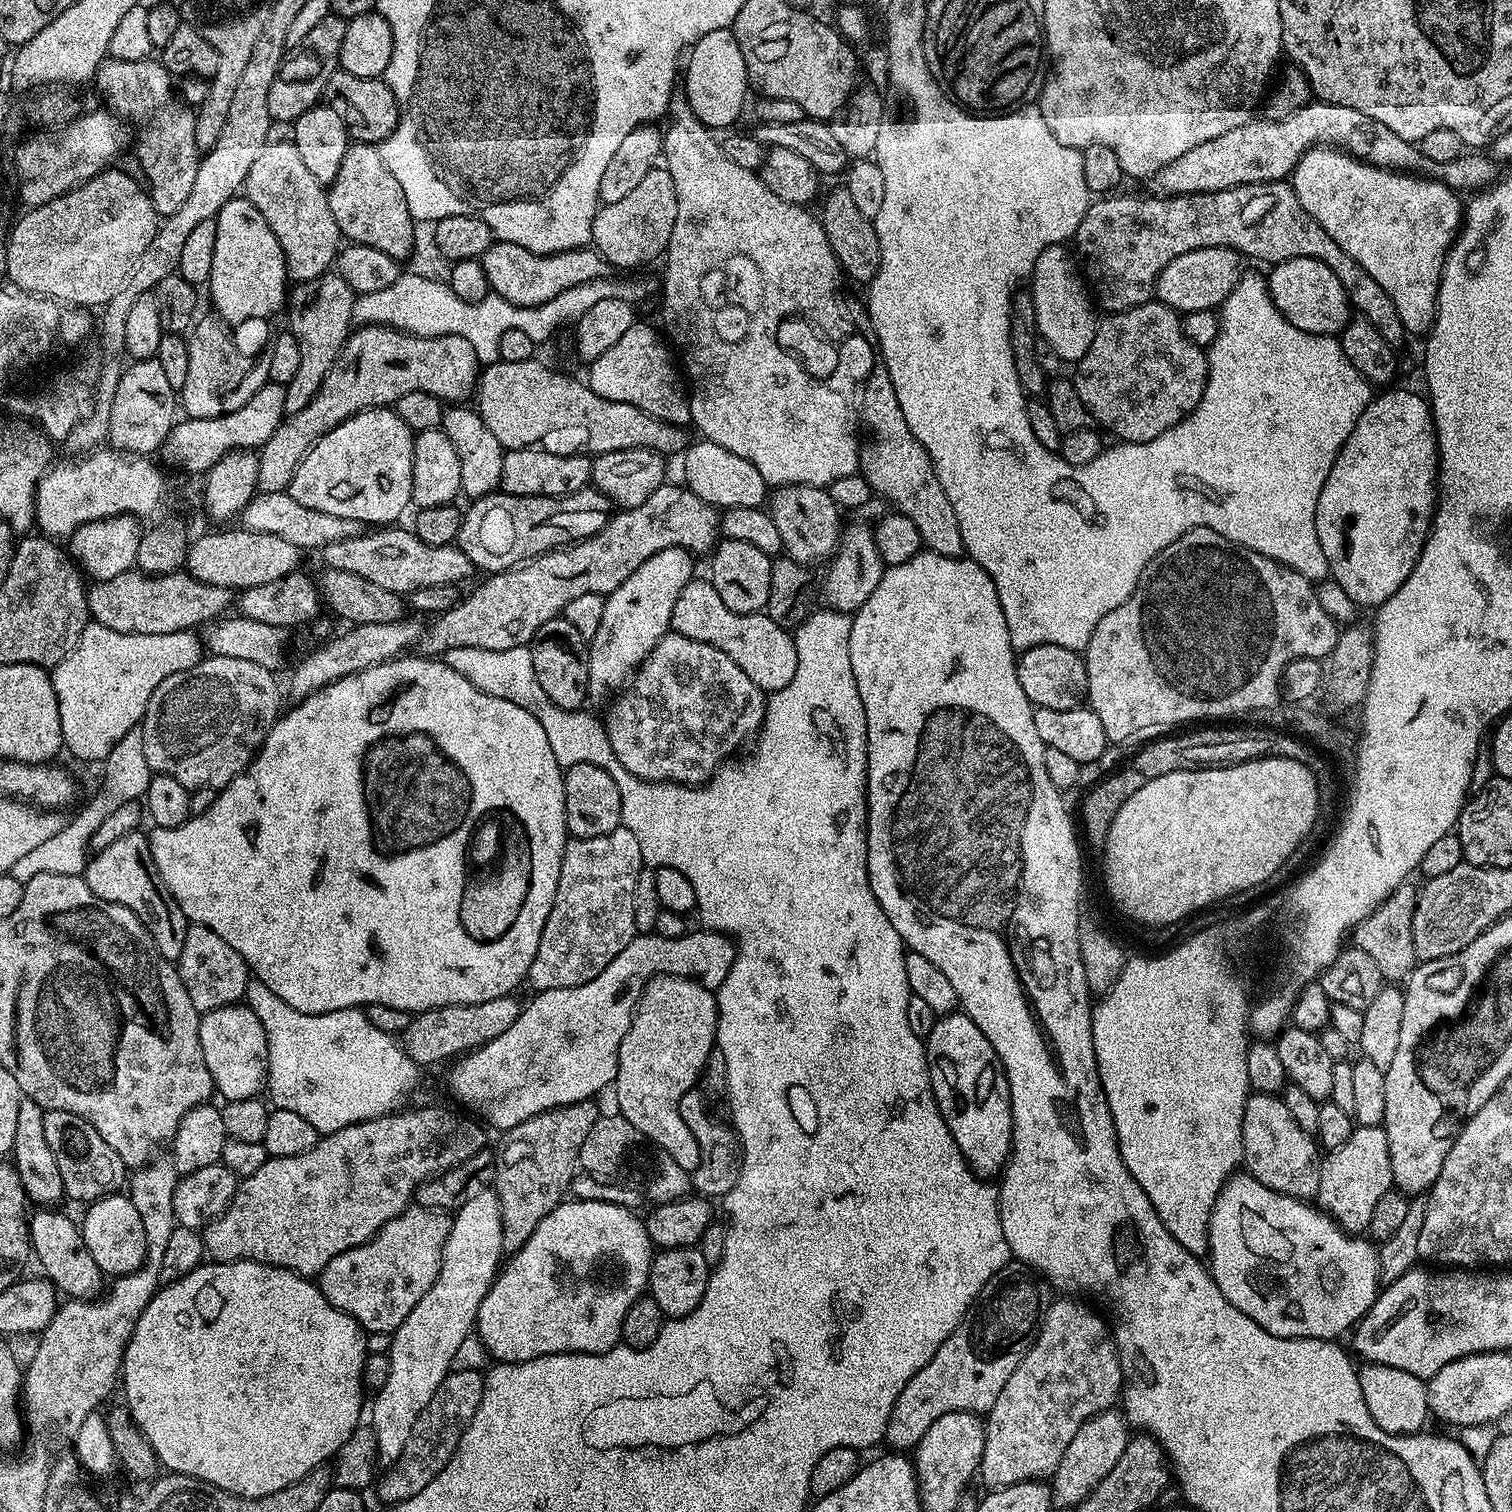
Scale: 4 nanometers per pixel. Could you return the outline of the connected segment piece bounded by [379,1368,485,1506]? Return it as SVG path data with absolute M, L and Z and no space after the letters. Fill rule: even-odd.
M462 1368L449 1371L448 1377L440 1383L434 1398L426 1402L426 1406L418 1414L414 1422L414 1430L410 1430L410 1438L400 1445L400 1457L396 1465L379 1481L380 1496L388 1506L400 1504L404 1500L414 1498L440 1471L450 1462L456 1452L462 1434L468 1429L468 1423L474 1418L478 1406L482 1402L485 1377L477 1369Z

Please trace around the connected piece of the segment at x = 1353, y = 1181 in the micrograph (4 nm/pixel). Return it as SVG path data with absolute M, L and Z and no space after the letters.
M1356 1126L1341 1148L1331 1149L1321 1159L1318 1194L1314 1200L1345 1232L1360 1234L1367 1229L1382 1194L1393 1191L1393 1188L1390 1142L1386 1140L1383 1127Z

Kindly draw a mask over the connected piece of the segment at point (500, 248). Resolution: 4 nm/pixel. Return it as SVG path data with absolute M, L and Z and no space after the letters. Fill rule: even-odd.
M495 241L480 259L491 291L519 308L541 305L557 297L571 286L584 285L588 281L607 279L611 264L590 246L575 248L554 255L538 255L517 243Z

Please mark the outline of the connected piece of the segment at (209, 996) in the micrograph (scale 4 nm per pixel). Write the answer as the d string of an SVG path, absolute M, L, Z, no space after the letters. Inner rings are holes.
M189 923L186 942L182 942L182 954L178 961L182 986L186 986L186 994L190 994L190 1002L202 1014L231 1004L238 1004L244 1000L248 989L250 973L246 962L223 940L201 924Z

